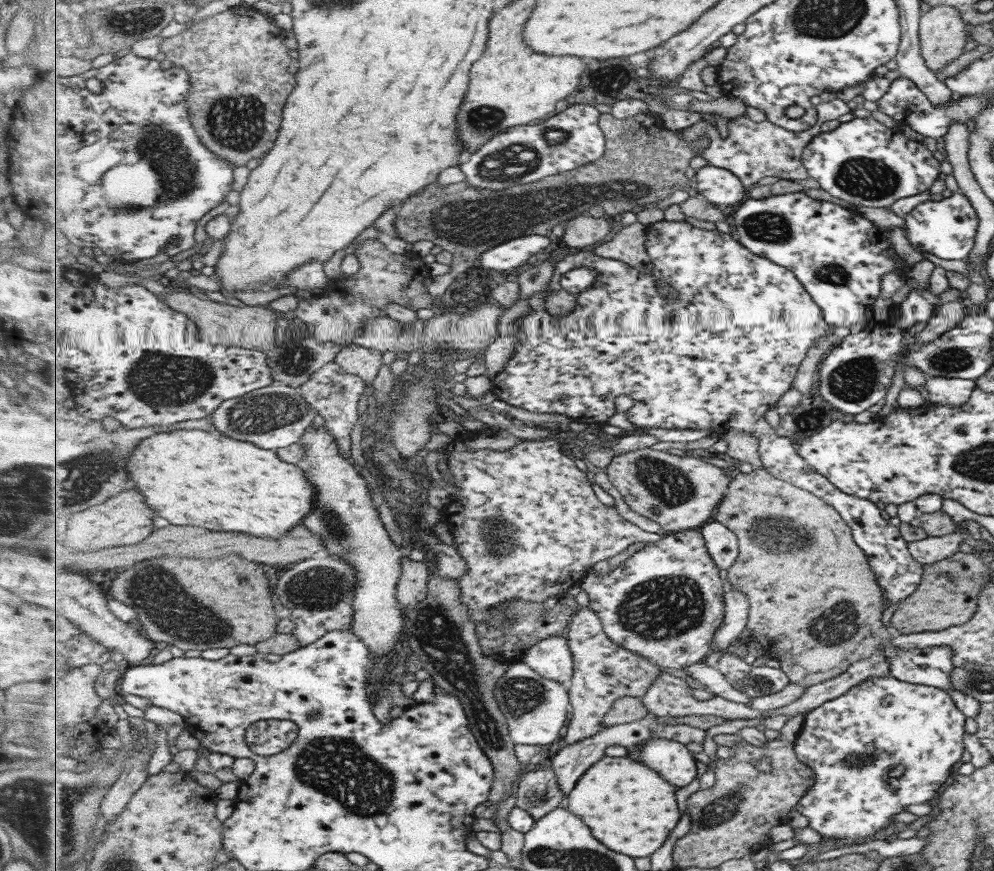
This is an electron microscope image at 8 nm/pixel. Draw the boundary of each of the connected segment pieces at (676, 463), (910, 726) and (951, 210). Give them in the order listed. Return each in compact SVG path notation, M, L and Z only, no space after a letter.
M644 448L634 450L622 455L617 455L611 463L607 464L606 474L610 483L623 496L626 504L635 512L657 522L664 534L672 534L685 530L698 529L701 524L707 523L714 516L713 510L717 508L717 502L721 502L723 492L730 487L727 474L723 474L723 468L713 466L698 457L677 456L666 451Z
M891 675L886 677L867 677L865 681L852 686L846 693L841 696L828 700L814 708L811 712L805 714L805 720L797 737L795 747L797 758L810 766L814 783L805 793L801 802L797 804L796 810L807 817L808 827L814 830L816 836L821 836L823 840L832 840L836 844L841 840L842 846L839 848L865 843L865 838L874 836L889 825L893 824L891 817L904 811L908 805L923 804L923 802L932 802L934 796L941 790L942 786L948 782L952 772L953 764L959 760L963 752L964 744L962 743L964 714L954 705L954 702L948 697L944 690L939 690L933 686L915 685L908 682L901 682Z
M948 193L941 200L931 199L917 204L902 216L905 238L913 250L933 254L941 260L965 260L973 248L977 217L969 200L961 193Z

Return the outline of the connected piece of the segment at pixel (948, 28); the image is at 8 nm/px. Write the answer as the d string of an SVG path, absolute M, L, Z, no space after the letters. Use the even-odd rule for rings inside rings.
M945 5L931 8L918 18L920 55L931 72L938 72L964 52L965 25L957 9Z

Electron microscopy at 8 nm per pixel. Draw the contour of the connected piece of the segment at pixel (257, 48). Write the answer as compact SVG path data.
M237 6L236 8L229 9L213 17L200 20L193 26L186 26L183 32L179 33L177 36L172 36L170 39L164 39L164 43L161 45L160 49L173 66L181 67L189 71L190 79L192 80L192 90L190 90L190 92L193 92L193 94L188 97L188 103L190 117L191 114L193 114L192 125L196 128L197 134L205 143L205 146L209 147L209 150L226 158L229 162L232 162L234 166L243 166L247 164L249 160L253 160L253 158L263 158L263 156L273 148L273 144L275 144L275 140L277 140L277 136L279 136L279 130L284 116L284 105L288 101L289 95L296 87L295 76L293 76L291 72L287 72L287 68L291 66L291 62L295 59L291 58L291 49L285 46L285 38L287 38L288 30L289 29L280 27L273 21L273 17L261 14L259 10L254 10L252 7L248 6Z

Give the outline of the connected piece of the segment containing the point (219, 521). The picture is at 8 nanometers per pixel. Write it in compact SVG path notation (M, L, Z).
M174 430L171 432L162 432L157 436L146 438L133 450L131 460L127 464L127 471L131 476L131 480L137 480L137 488L145 494L149 508L153 508L159 516L167 518L171 524L177 526L203 526L215 532L249 532L255 536L269 536L269 538L281 538L285 536L285 532L289 532L293 526L297 526L314 507L314 498L316 495L316 488L307 479L307 472L297 468L295 464L283 462L279 455L273 450L266 450L261 448L253 442L245 442L235 438L229 438L221 431L217 430Z

